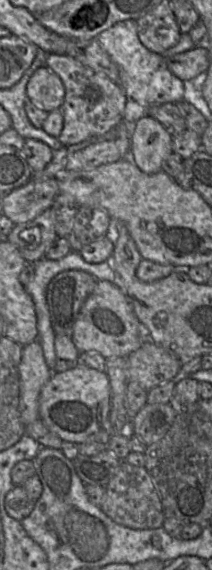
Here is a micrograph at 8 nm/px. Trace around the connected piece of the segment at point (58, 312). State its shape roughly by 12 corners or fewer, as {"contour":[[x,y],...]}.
{"contour":[[83,270],[50,281],[55,334],[71,337],[97,281]]}

